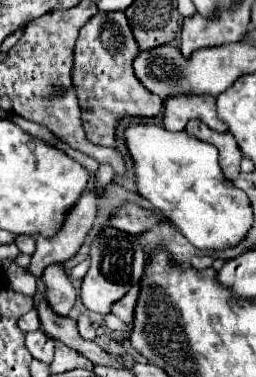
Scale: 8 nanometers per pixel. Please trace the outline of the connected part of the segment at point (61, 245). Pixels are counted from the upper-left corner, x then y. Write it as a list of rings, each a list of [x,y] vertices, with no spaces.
[[[86,189],[82,193],[82,199],[78,201],[78,207],[74,207],[74,211],[66,215],[66,223],[62,225],[62,231],[58,231],[58,237],[36,241],[36,253],[32,255],[28,271],[34,277],[40,277],[40,273],[48,265],[64,263],[70,257],[74,257],[82,247],[88,231],[94,227],[96,213],[98,213],[96,191]]]

